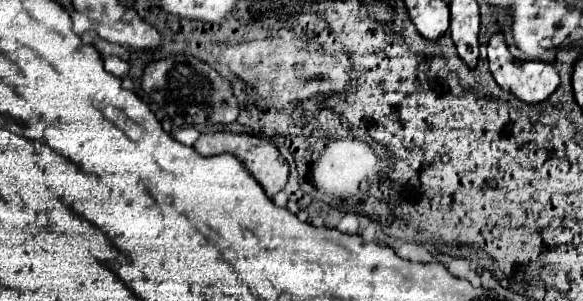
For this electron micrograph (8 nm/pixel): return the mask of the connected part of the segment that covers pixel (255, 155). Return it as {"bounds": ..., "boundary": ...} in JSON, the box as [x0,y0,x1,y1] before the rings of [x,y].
{"bounds":[194,132,288,198],"boundary":[[[214,132],[214,134],[200,134],[200,138],[194,142],[194,150],[202,156],[216,156],[216,154],[224,154],[230,152],[234,156],[238,156],[240,160],[244,160],[246,168],[250,170],[250,174],[262,184],[264,192],[272,198],[276,192],[280,192],[286,186],[286,178],[288,178],[288,164],[284,160],[284,156],[278,152],[278,148],[274,144],[270,144],[268,140],[262,140],[258,136],[250,136],[250,134],[238,134],[238,132]]]}

